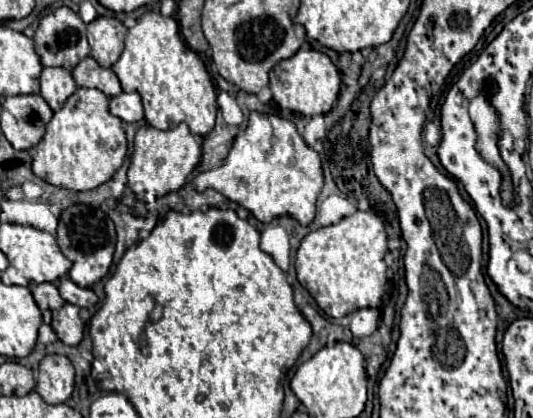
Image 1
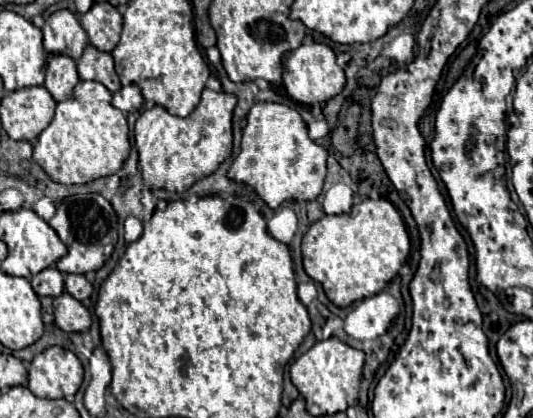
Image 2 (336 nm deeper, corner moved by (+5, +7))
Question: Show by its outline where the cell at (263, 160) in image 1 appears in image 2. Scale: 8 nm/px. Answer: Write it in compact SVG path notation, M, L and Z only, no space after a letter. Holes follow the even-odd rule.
M259 101L247 115L247 127L243 129L241 153L233 159L229 179L251 185L257 195L277 209L285 199L313 201L323 189L327 165L327 151L319 147L307 135L307 125L301 115L281 103Z

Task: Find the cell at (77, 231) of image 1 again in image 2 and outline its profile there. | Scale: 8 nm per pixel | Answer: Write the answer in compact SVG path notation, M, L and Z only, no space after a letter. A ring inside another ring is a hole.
M99 193L73 195L57 203L57 213L49 221L49 225L57 231L61 241L67 245L69 253L57 261L57 269L61 273L89 273L97 271L113 253L117 243L117 215L107 199Z

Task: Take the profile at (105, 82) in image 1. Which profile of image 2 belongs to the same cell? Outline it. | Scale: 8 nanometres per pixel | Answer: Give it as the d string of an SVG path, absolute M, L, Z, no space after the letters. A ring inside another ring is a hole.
M89 45L83 51L83 57L77 61L77 71L81 79L99 81L113 93L121 89L121 83L113 65L113 55L107 51L99 51L93 45Z

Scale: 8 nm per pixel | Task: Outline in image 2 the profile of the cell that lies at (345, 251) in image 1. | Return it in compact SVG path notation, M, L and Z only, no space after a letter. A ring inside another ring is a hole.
M385 197L357 203L345 215L325 215L303 235L305 273L323 285L325 295L337 307L349 307L383 291L397 275L411 251L409 233L399 211Z

